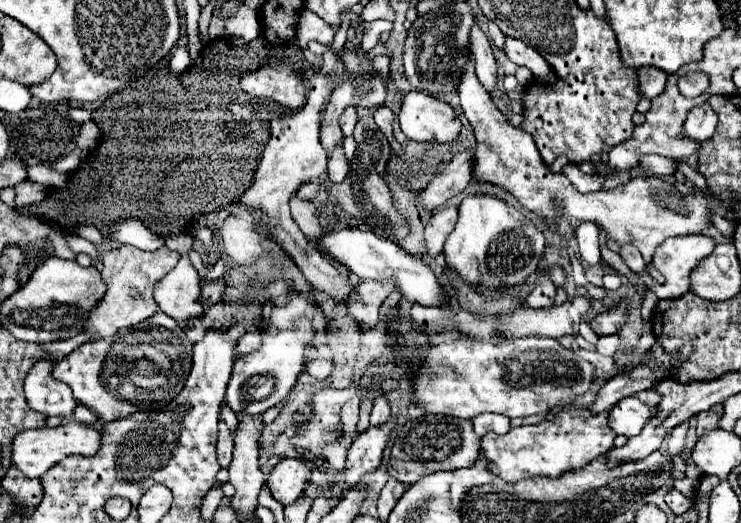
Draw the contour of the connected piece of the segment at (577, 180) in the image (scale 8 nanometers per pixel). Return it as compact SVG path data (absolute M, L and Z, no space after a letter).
M565 165L561 171L579 193L589 193L589 191L599 191L599 187L603 185L605 177L603 175L585 175L583 171L579 171L577 165Z

